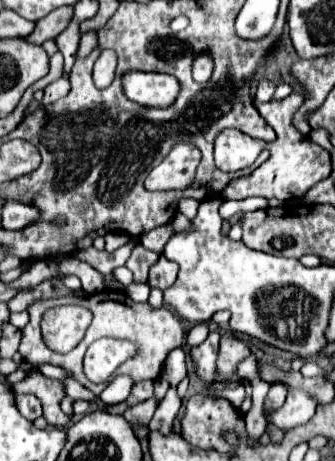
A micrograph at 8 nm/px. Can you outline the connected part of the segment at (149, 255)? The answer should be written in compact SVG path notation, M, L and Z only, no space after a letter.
M135 246L129 260L127 260L127 268L133 272L133 282L147 282L147 274L151 264L155 264L159 258L159 254L143 248L143 246Z

